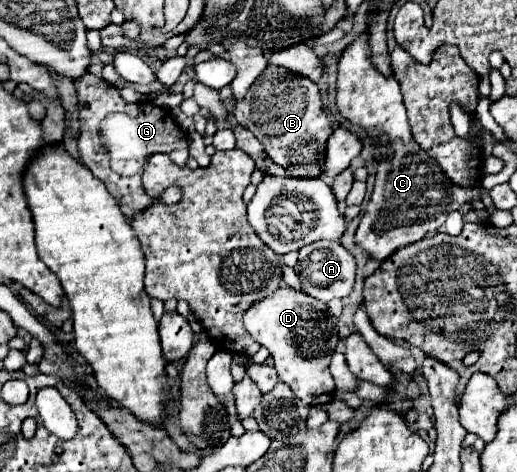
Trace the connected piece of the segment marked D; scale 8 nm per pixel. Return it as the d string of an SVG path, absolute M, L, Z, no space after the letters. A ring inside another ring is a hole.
M280 287L272 297L254 303L244 313L244 325L248 333L270 351L280 381L284 381L304 405L326 405L334 399L336 387L328 367L336 351L338 329L326 303L290 287ZM316 355L326 355L326 359L320 363Z

